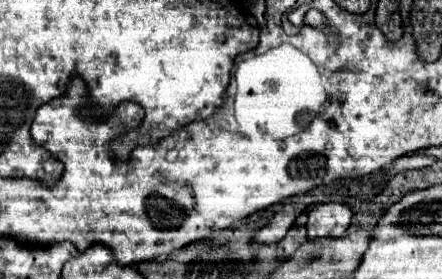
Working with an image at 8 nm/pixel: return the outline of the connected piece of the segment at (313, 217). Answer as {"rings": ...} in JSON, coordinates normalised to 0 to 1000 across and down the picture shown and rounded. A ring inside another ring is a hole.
{"rings":[[[744,724],[713,738],[699,760],[695,796],[695,853],[767,853],[781,846],[785,817],[794,803],[794,753],[785,731],[771,724]]]}

